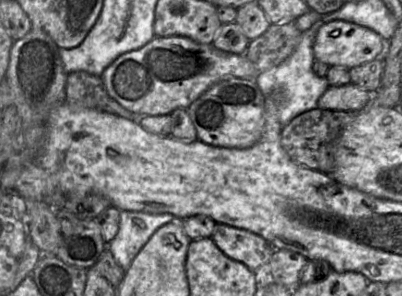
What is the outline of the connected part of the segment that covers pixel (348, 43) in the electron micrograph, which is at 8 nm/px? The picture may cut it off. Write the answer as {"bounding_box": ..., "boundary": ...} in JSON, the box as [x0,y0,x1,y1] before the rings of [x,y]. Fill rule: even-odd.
{"bounding_box":[313,20,385,69],"boundary":[[[334,20],[323,24],[315,37],[313,52],[315,60],[328,66],[340,66],[351,69],[355,66],[381,58],[385,52],[385,42],[377,32],[344,20]]]}

